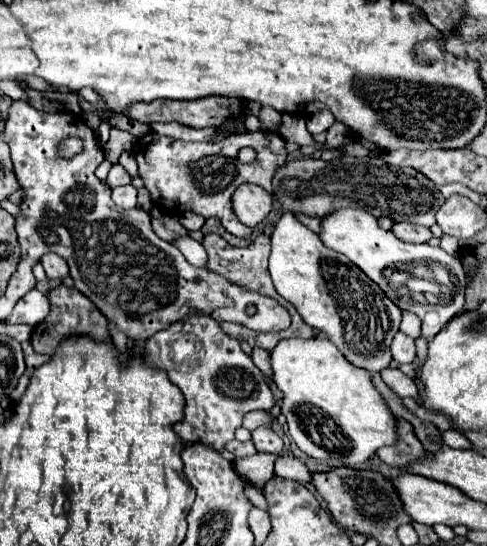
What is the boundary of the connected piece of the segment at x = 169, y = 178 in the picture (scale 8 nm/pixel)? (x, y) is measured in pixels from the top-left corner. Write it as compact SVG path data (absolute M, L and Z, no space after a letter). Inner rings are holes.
M253 131L231 135L219 143L185 143L157 133L147 133L137 141L135 159L139 167L139 177L145 187L151 191L153 203L165 207L173 215L183 211L195 211L207 217L219 217L221 225L235 237L251 237L249 227L245 227L231 205L231 197L241 183L261 185L268 193L273 194L272 181L277 169L285 163L287 151L285 141L275 131ZM251 147L257 151L253 163L241 163L237 159L239 149Z

